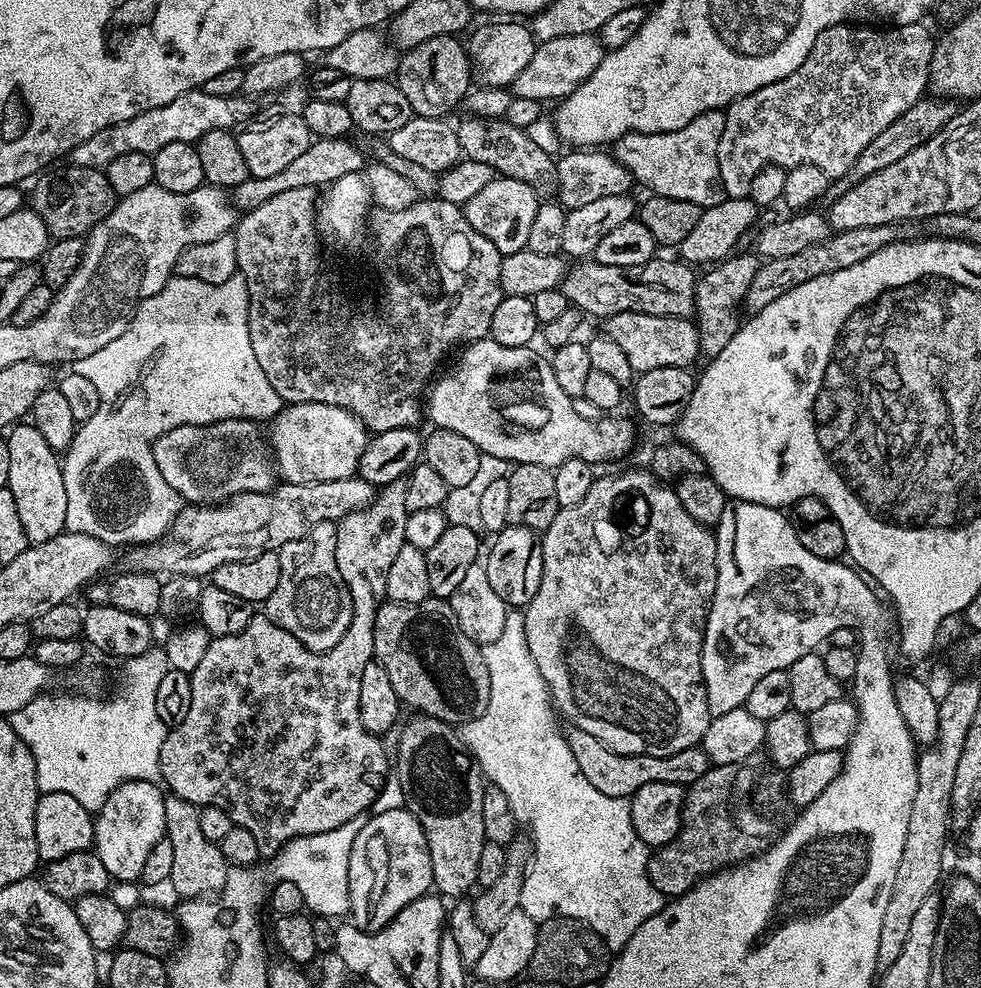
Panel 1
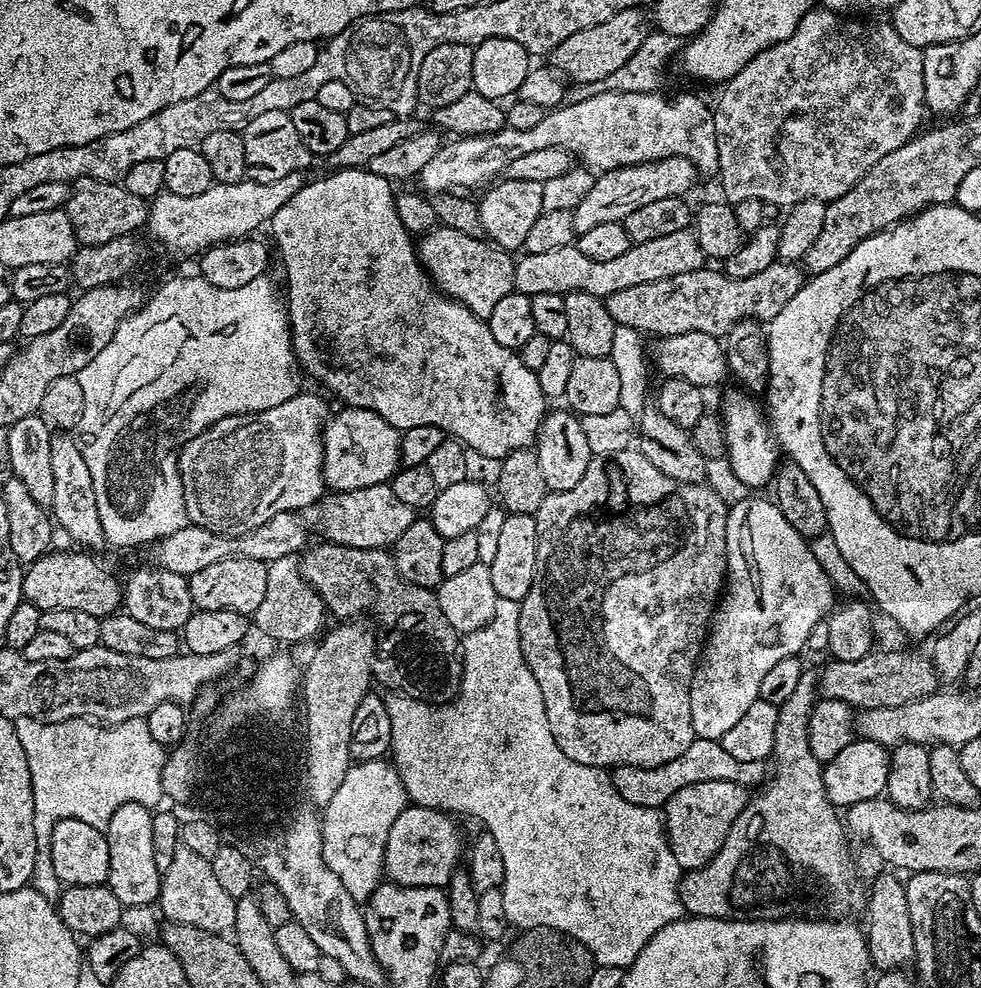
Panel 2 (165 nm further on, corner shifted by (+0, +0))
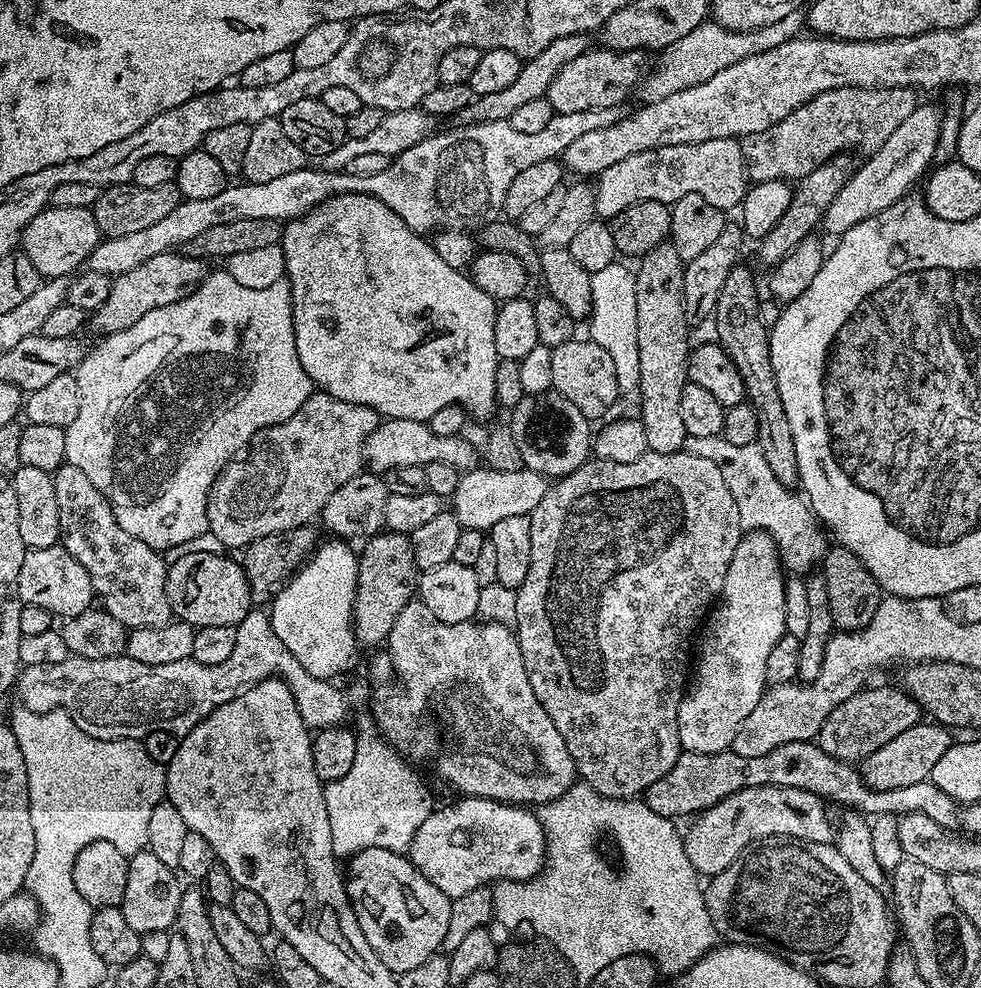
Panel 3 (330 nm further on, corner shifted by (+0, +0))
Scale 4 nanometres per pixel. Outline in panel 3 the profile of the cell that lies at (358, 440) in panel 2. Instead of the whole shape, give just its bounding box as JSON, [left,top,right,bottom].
[364,419,474,474]

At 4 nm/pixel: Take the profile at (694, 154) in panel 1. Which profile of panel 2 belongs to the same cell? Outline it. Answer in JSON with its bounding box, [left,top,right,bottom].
[418,91,719,194]

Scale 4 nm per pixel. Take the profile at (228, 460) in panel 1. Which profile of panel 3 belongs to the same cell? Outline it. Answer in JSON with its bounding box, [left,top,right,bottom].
[206,391,382,550]

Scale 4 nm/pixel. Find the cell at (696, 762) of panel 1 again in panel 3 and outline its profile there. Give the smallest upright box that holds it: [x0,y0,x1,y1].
[642,740,958,830]

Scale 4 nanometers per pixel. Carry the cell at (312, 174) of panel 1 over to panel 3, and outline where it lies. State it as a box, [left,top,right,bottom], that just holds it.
[450,32,590,128]

